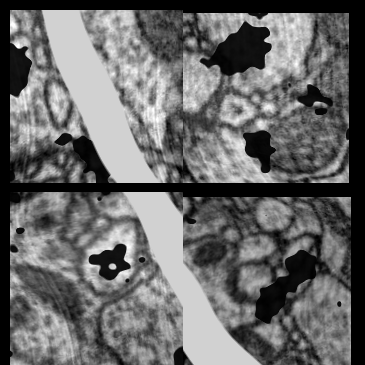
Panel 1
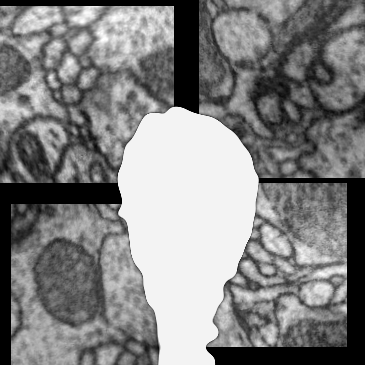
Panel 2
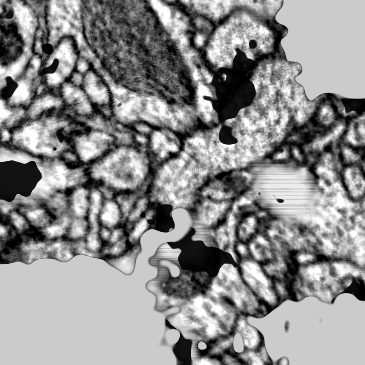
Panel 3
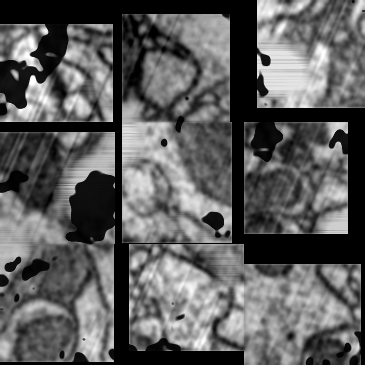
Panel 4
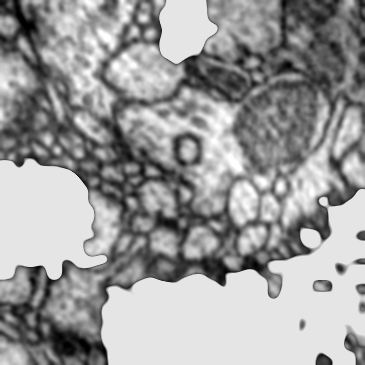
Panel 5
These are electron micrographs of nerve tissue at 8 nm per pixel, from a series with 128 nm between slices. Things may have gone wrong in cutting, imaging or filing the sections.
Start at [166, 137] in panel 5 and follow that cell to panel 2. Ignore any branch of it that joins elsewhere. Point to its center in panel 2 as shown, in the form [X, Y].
[352, 59]

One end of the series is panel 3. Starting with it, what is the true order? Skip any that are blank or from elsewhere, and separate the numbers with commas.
3, 2, 4, 1, 5

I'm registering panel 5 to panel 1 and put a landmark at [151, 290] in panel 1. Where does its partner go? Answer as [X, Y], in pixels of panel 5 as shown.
[139, 259]

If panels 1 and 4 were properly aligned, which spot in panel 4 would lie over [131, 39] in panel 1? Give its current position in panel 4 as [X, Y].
[178, 159]

